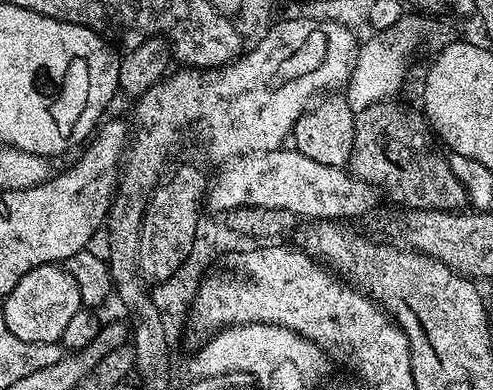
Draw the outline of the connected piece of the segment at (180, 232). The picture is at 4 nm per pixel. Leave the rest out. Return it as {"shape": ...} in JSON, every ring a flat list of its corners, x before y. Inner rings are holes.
{"shape":[[178,166,156,189,150,202,146,205,146,215,142,218,140,232,140,248,138,249,138,272,147,283,157,284,172,277,178,268,184,265,192,251,193,237,196,236,197,220,200,215,198,201,203,201,204,191,208,186,208,178,202,175,198,166]]}

